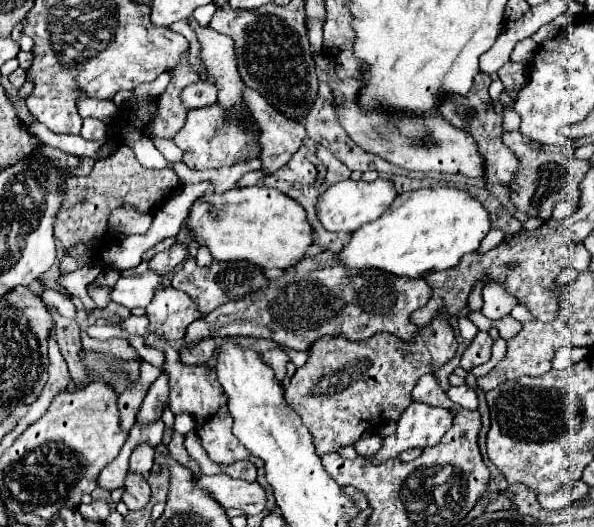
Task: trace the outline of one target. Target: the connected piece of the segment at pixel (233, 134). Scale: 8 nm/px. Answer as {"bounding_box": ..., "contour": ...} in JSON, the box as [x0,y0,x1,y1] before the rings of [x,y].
{"bounding_box":[174,103,260,169],"contour":[[[218,103],[188,111],[188,119],[176,133],[174,143],[184,151],[184,163],[190,169],[220,169],[224,165],[236,165],[246,159],[256,159],[260,153],[260,145],[246,137],[240,125],[236,125],[234,121],[224,121],[224,111]]]}

